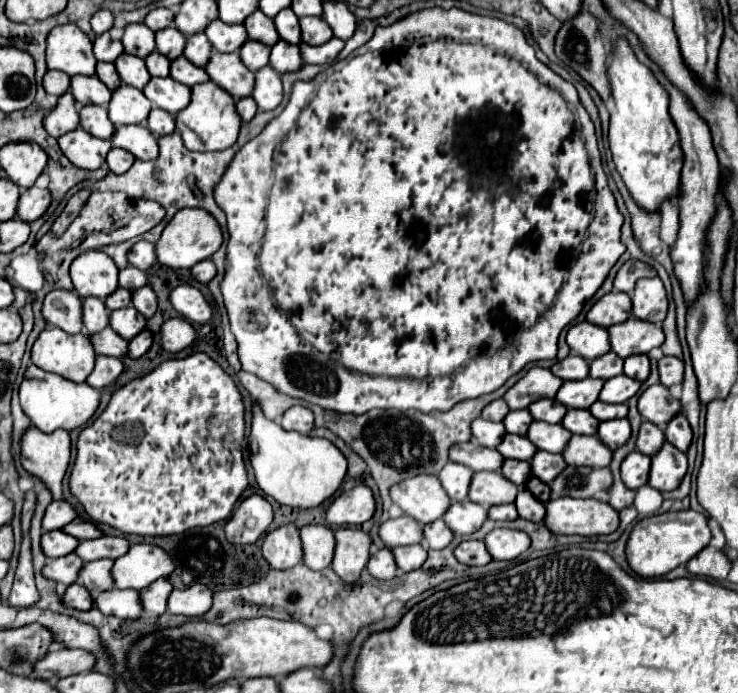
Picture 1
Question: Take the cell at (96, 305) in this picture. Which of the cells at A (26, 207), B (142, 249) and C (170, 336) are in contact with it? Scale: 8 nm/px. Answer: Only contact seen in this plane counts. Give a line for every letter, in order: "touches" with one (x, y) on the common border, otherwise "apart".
A: apart
B: apart
C: apart

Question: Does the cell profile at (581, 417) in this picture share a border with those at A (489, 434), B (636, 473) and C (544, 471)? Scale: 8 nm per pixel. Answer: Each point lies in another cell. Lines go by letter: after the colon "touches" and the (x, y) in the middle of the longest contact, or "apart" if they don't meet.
A: apart
B: apart
C: apart

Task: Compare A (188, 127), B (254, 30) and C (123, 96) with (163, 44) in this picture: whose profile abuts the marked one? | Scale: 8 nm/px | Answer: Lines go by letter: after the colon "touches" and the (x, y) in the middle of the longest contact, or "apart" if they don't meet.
A: apart
B: apart
C: apart

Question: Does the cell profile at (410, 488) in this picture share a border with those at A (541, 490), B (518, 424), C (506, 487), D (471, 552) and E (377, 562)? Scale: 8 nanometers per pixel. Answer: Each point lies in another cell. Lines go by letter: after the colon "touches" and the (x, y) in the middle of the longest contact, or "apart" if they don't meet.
A: apart
B: apart
C: apart
D: apart
E: apart

